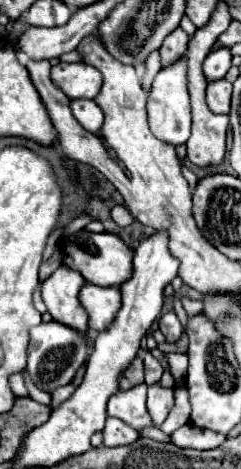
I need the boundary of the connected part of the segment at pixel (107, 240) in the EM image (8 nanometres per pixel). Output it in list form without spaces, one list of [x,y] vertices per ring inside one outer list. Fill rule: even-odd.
[[[80,230],[72,236],[64,236],[62,238],[62,264],[68,266],[70,270],[80,272],[88,284],[96,284],[96,286],[118,286],[122,284],[122,280],[130,278],[130,262],[132,262],[132,250],[128,248],[126,242],[122,242],[118,236],[114,234],[94,234],[88,230]]]

